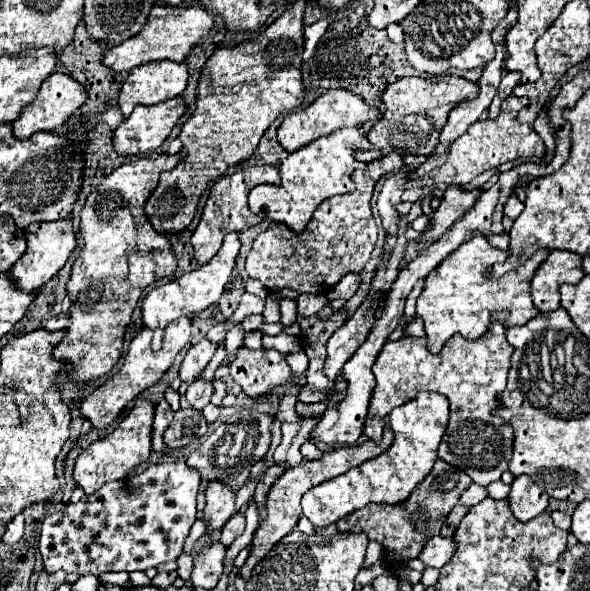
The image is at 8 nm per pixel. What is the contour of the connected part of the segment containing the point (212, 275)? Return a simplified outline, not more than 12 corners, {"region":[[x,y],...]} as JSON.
{"region":[[225,236],[211,262],[153,288],[143,326],[153,350],[169,322],[215,304],[231,278],[241,242]]}

